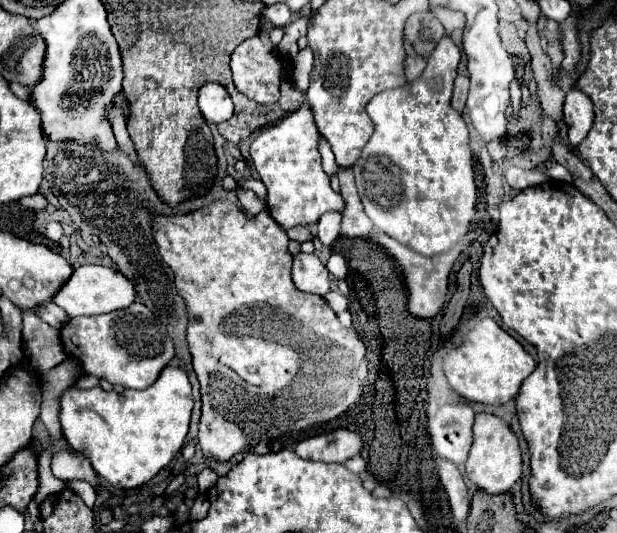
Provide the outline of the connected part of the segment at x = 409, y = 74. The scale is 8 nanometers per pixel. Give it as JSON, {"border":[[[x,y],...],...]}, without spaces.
{"border":[[[408,56],[406,58],[406,80],[408,82],[416,80],[424,72],[424,68],[426,68],[426,58],[422,58],[422,56]]]}

